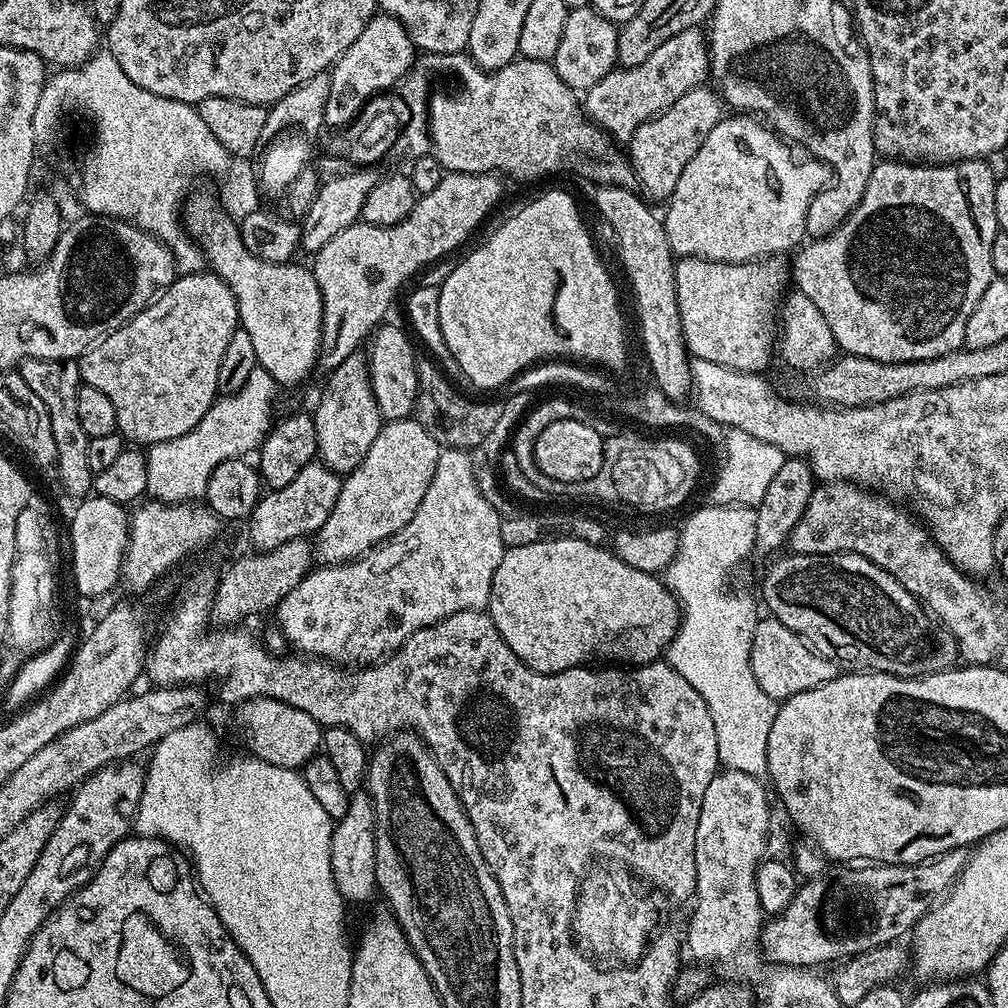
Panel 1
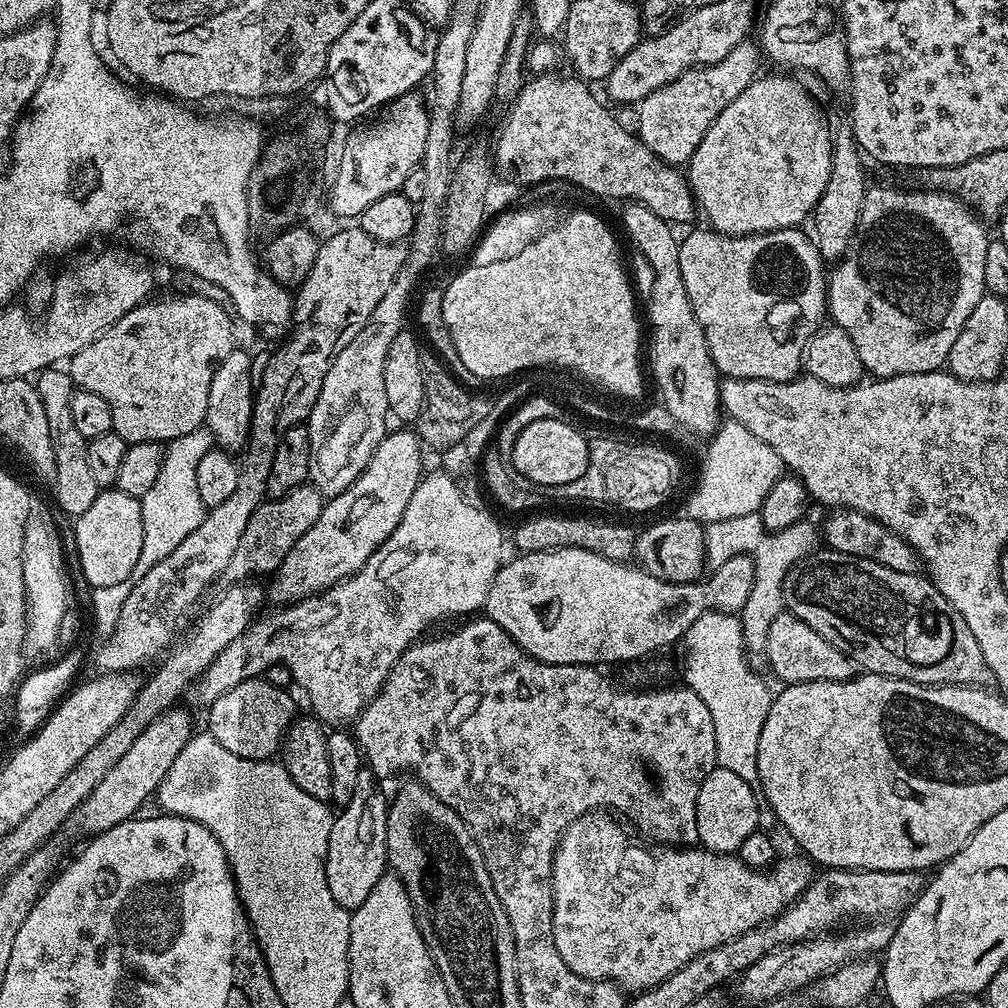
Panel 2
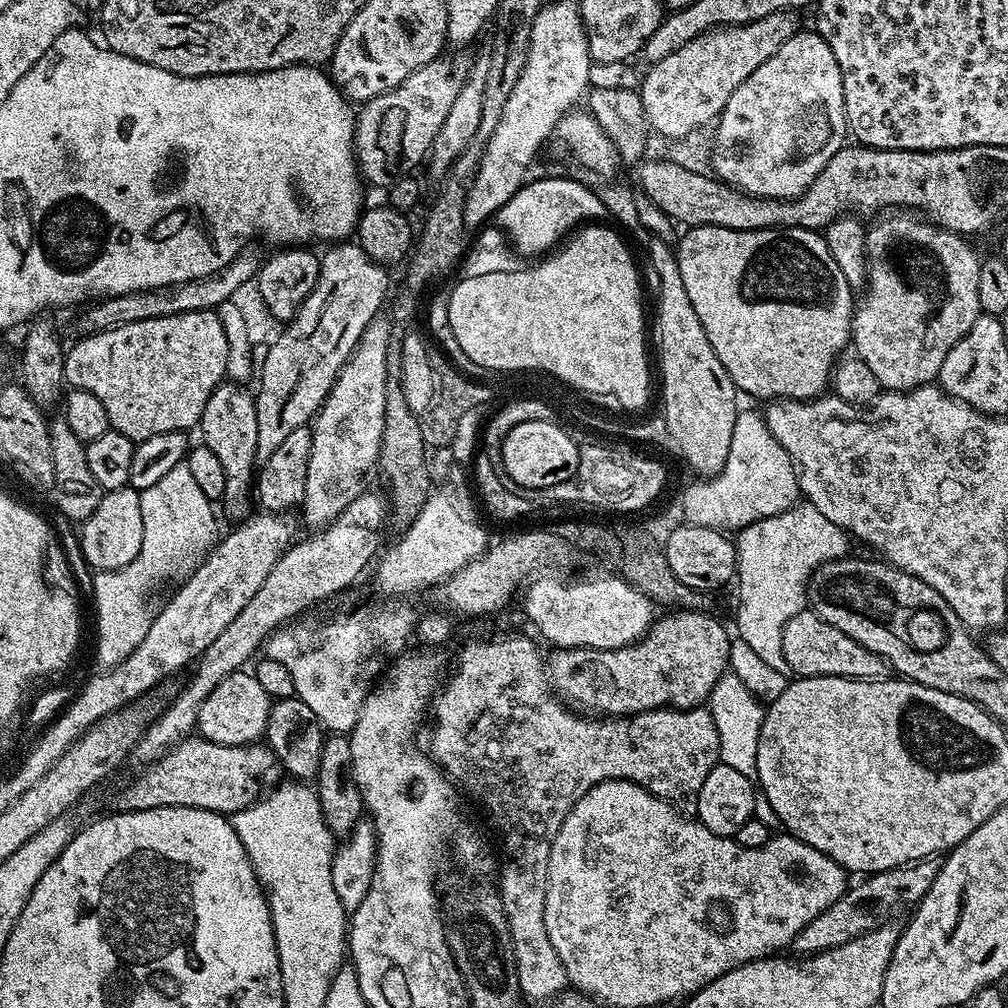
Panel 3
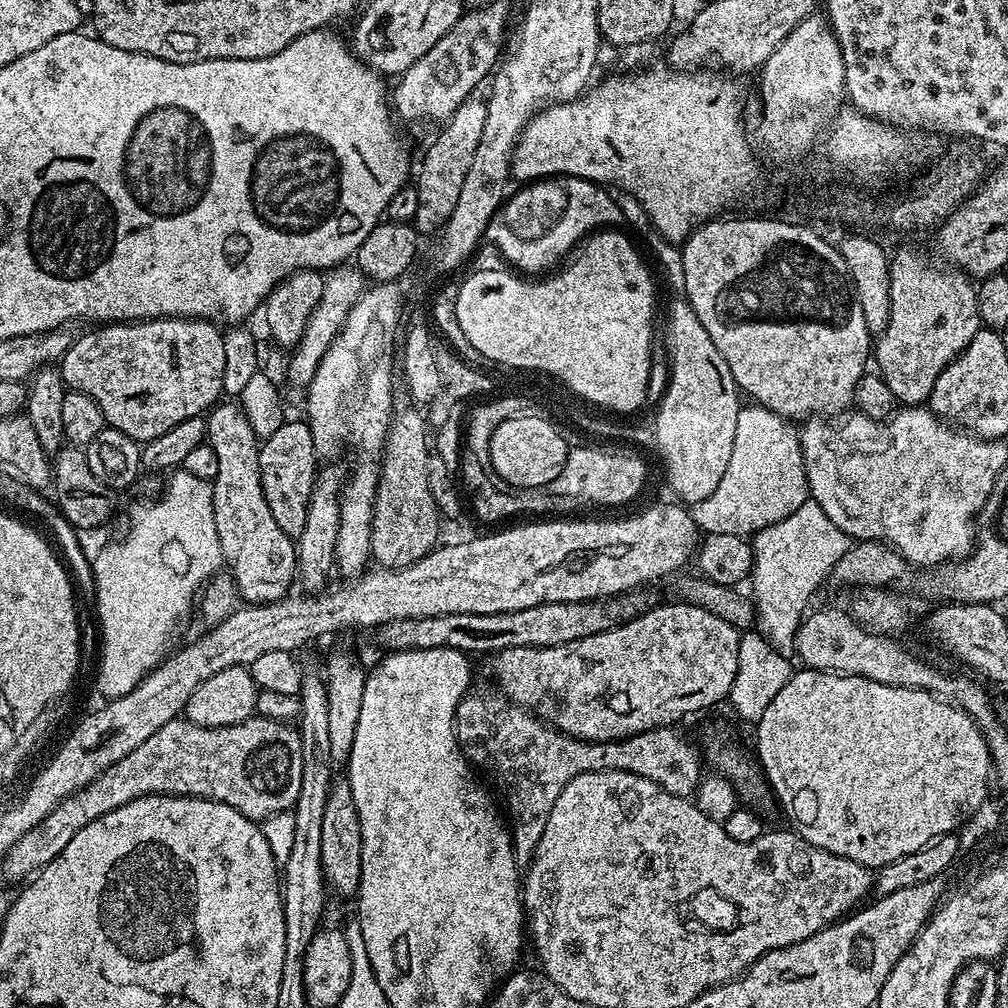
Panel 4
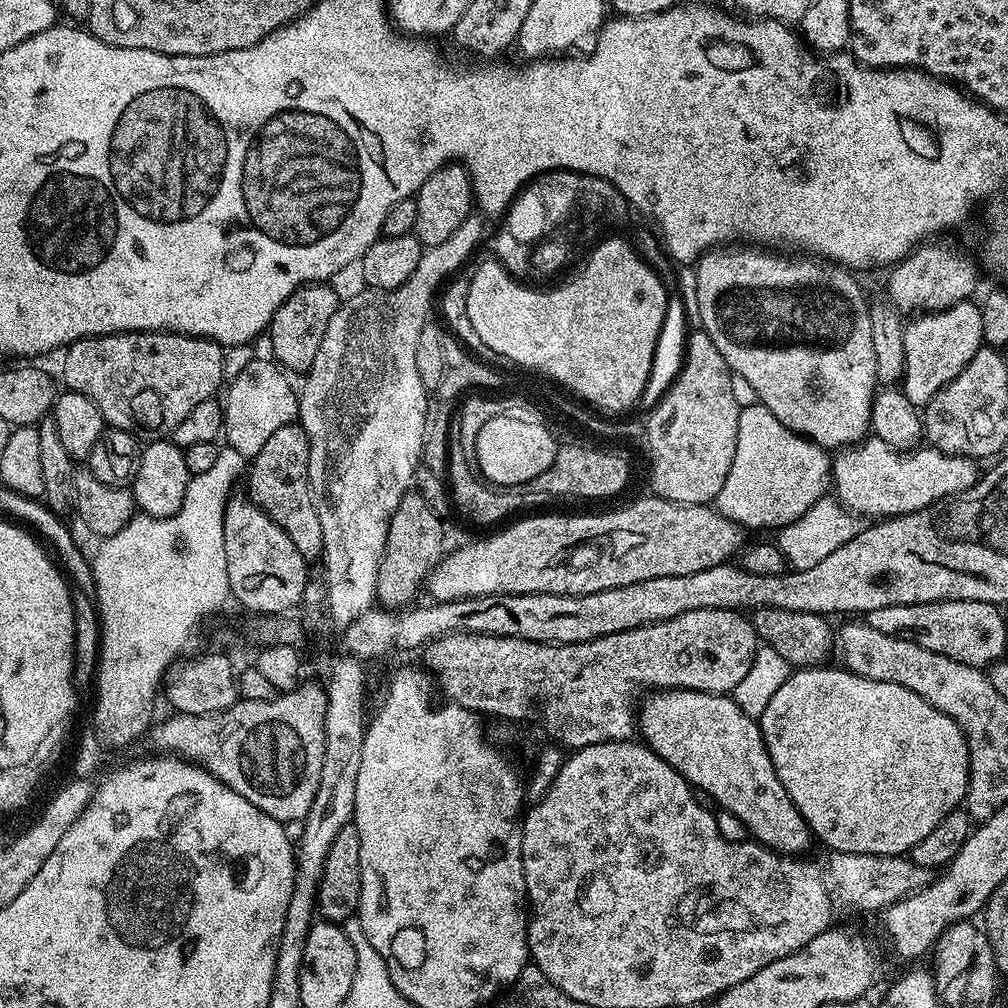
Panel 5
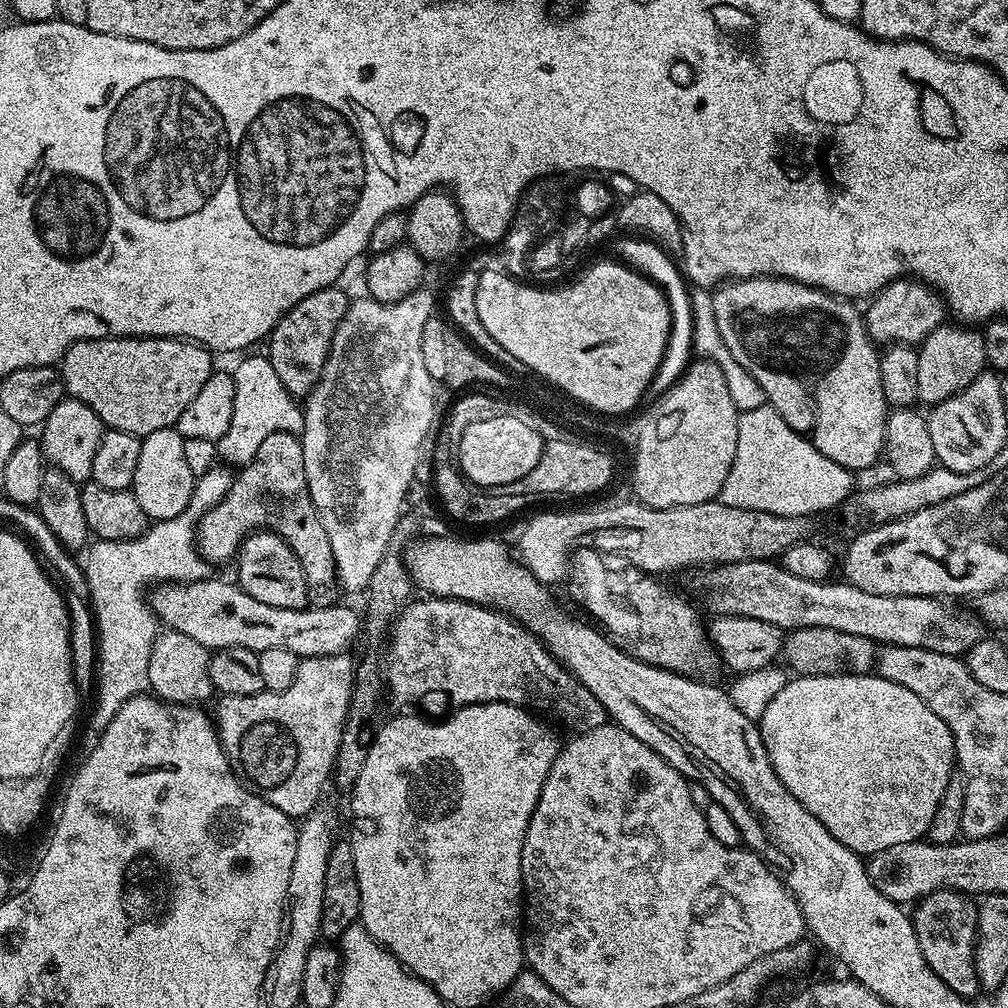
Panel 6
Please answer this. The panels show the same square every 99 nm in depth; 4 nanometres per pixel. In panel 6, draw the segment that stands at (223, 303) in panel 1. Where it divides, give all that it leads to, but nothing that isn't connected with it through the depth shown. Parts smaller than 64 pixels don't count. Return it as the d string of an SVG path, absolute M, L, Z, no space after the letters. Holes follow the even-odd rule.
M110 336L71 344L58 371L64 377L65 393L90 406L101 425L143 438L152 431L173 427L182 418L182 410L212 376L212 359L213 353L204 345L183 338Z

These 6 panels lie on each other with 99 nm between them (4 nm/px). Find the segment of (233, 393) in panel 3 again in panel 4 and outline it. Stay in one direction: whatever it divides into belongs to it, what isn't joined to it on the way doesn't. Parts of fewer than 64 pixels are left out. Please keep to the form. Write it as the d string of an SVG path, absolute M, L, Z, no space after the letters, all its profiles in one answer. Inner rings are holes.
M220 402L207 413L207 444L218 457L218 474L212 479L212 501L214 502L214 526L218 530L218 542L224 555L223 563L236 583L237 593L245 596L248 604L269 604L289 595L288 588L298 576L298 557L293 537L287 536L278 526L266 498L262 494L262 478L260 477L260 445L261 441L254 434L246 414L239 403Z

